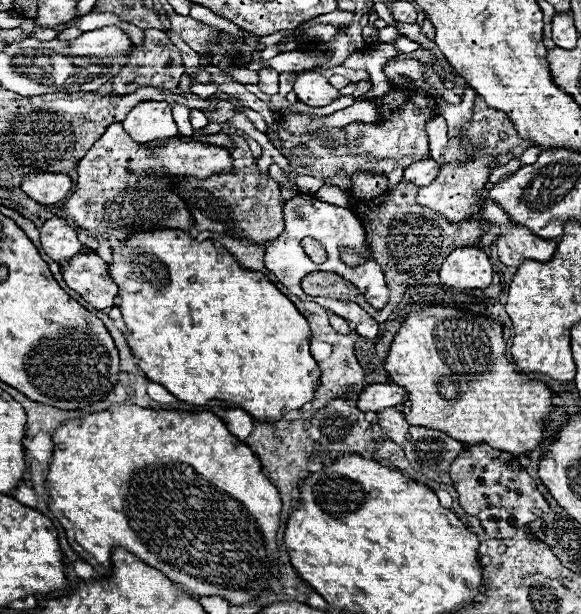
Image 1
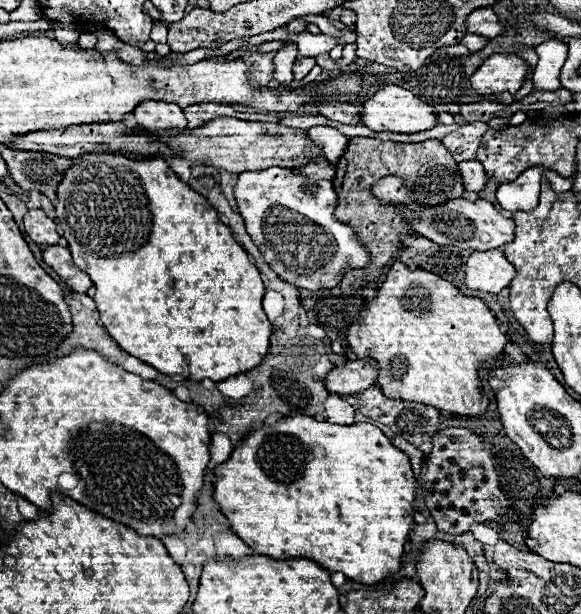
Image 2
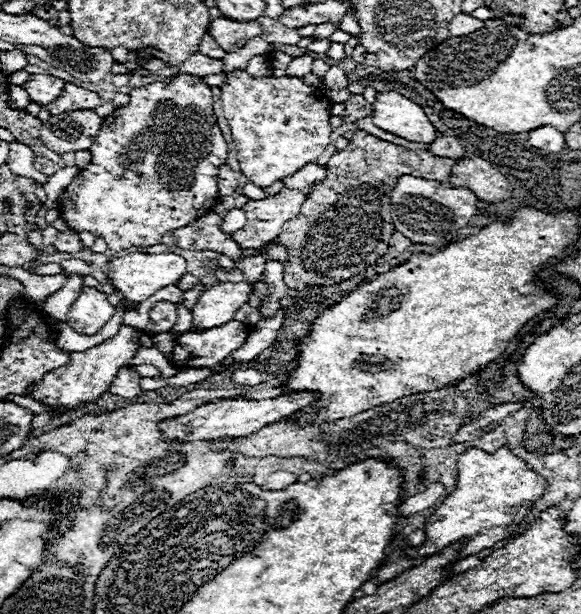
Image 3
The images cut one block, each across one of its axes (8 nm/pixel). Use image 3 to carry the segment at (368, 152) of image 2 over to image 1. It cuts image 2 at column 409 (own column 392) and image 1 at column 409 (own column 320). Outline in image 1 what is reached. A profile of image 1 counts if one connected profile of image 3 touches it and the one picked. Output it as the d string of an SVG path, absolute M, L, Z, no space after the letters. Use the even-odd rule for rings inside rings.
M336 172L328 184L344 190L346 196L350 196L352 210L360 218L360 222L366 230L366 244L368 244L372 258L376 262L380 262L386 278L398 278L398 286L390 288L390 300L384 306L384 310L374 310L370 314L378 322L384 322L392 314L394 306L402 300L402 294L406 292L406 288L412 282L416 282L418 278L424 278L428 272L442 266L442 262L446 260L446 256L452 250L462 248L462 246L476 246L484 232L480 228L480 222L476 222L472 218L466 218L460 222L448 222L442 214L420 206L416 202L418 186L414 186L406 180L400 180L394 190L386 190L384 194L380 194L378 198L372 198L368 202L352 196L354 184L352 184L350 176L346 176L344 172Z

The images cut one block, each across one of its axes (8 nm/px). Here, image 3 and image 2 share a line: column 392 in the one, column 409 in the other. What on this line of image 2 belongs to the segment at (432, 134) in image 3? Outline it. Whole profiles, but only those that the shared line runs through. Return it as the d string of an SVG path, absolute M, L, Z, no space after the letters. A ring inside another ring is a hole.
M384 86L378 88L378 92L368 98L368 102L362 104L362 124L368 126L374 132L398 132L398 134L416 134L430 130L438 124L438 116L434 106L428 106L420 102L412 92L400 88L400 86Z

